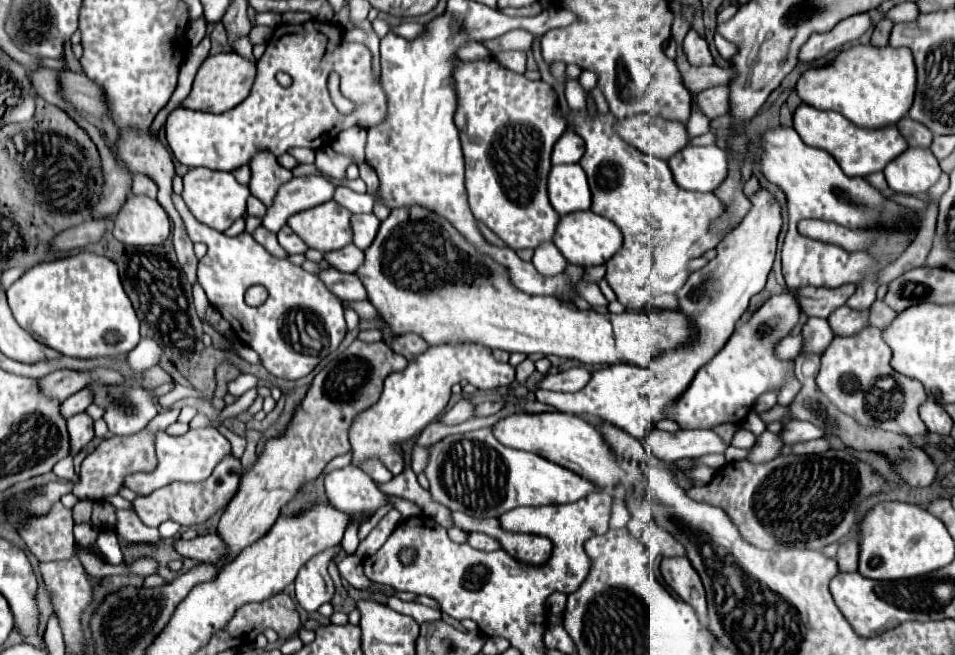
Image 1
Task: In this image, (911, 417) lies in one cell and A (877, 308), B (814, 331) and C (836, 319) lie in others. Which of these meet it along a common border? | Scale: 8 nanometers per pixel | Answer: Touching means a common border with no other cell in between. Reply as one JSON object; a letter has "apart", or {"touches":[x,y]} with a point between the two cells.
{"A":{"touches":[875,326]},"B":{"touches":[827,346]},"C":{"touches":[851,334]}}

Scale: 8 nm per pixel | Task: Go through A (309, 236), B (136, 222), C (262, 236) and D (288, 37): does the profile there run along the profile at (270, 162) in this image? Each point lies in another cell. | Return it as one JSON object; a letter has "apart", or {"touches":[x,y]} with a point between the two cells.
{"A":"apart","B":"apart","C":"apart","D":{"touches":[262,150]}}

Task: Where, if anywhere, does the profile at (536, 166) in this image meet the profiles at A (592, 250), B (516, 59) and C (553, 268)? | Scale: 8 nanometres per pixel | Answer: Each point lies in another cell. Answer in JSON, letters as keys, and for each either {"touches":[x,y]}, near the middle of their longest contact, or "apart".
{"A":{"touches":[555,228]},"B":{"touches":[506,67]},"C":{"touches":[542,242]}}

